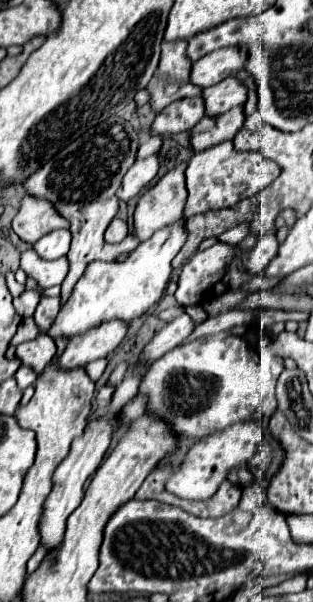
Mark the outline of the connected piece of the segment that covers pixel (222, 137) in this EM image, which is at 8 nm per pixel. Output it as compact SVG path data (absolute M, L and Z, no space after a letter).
M237 105L229 109L225 115L217 117L203 117L195 127L191 135L191 145L195 151L209 149L217 143L223 143L227 139L233 139L235 133L243 127L245 123L245 113L243 105Z

